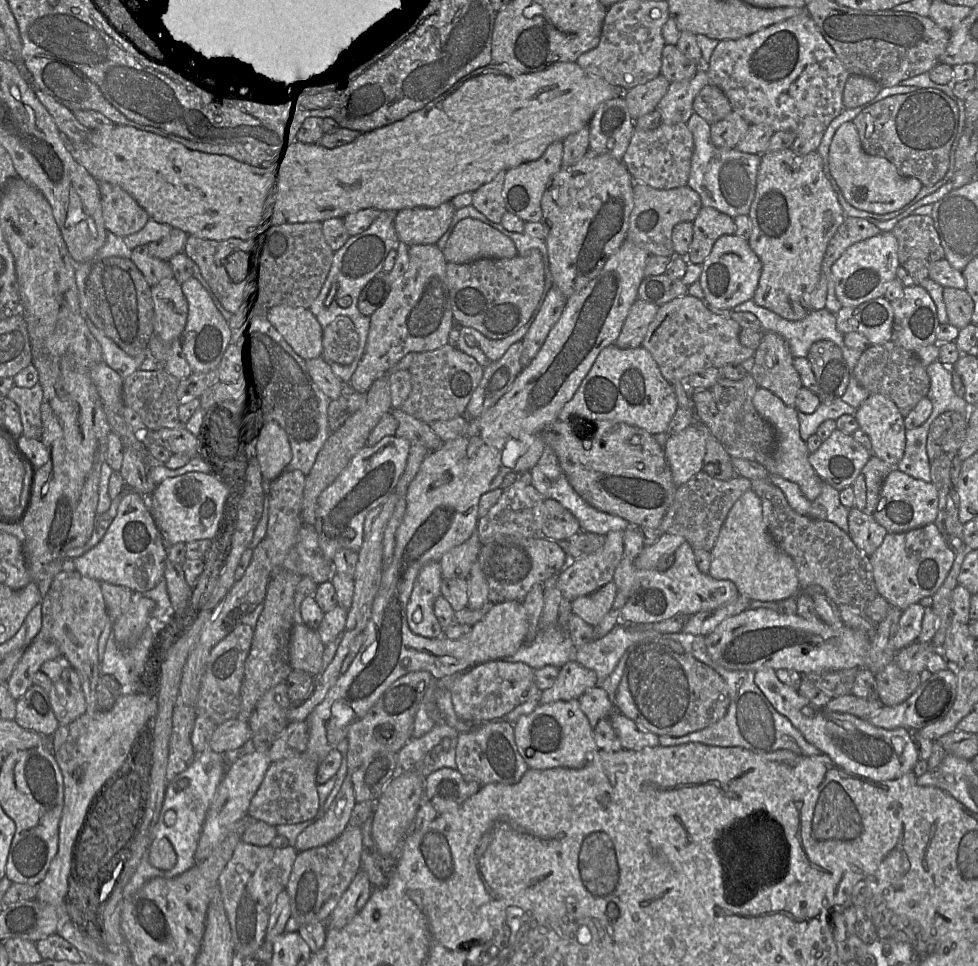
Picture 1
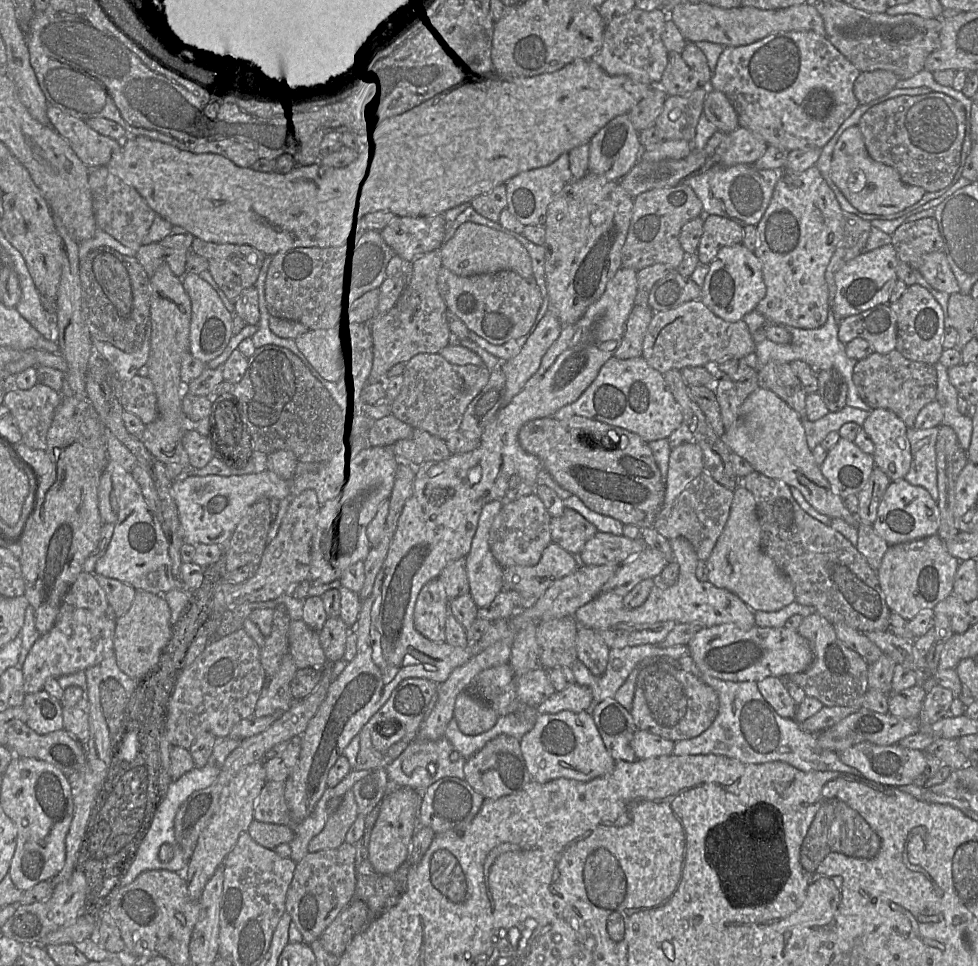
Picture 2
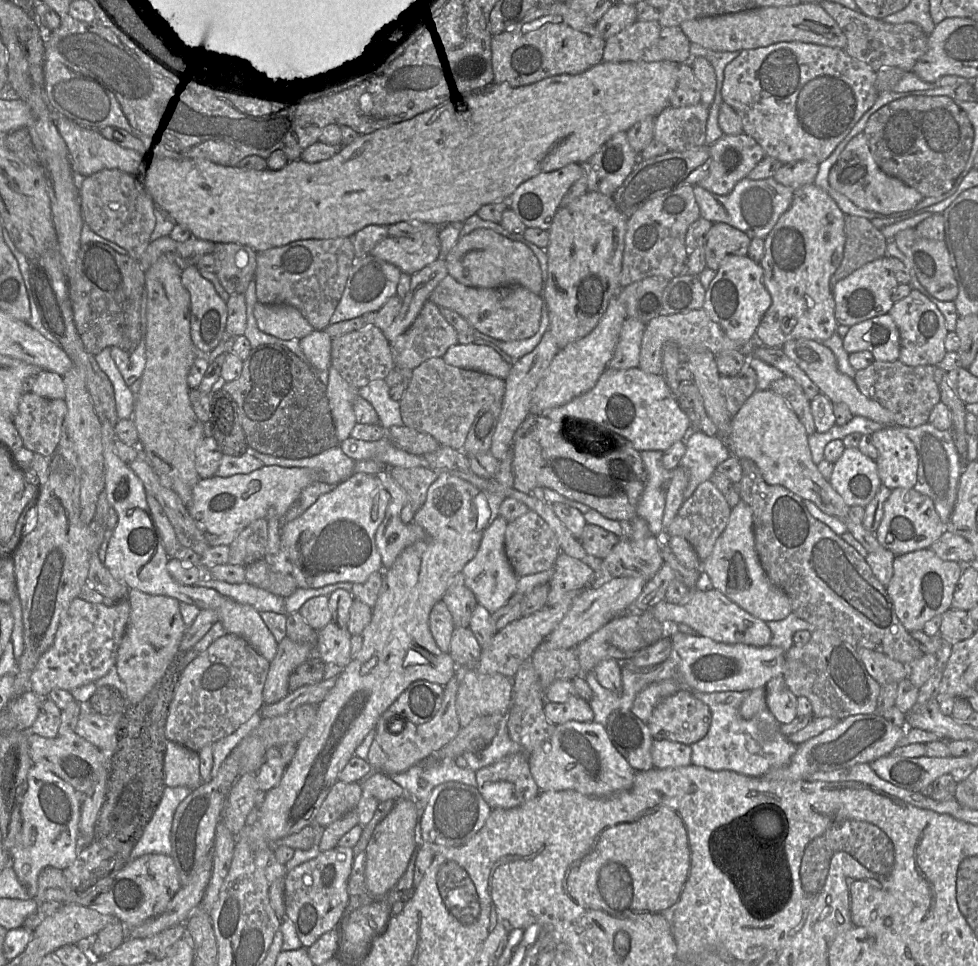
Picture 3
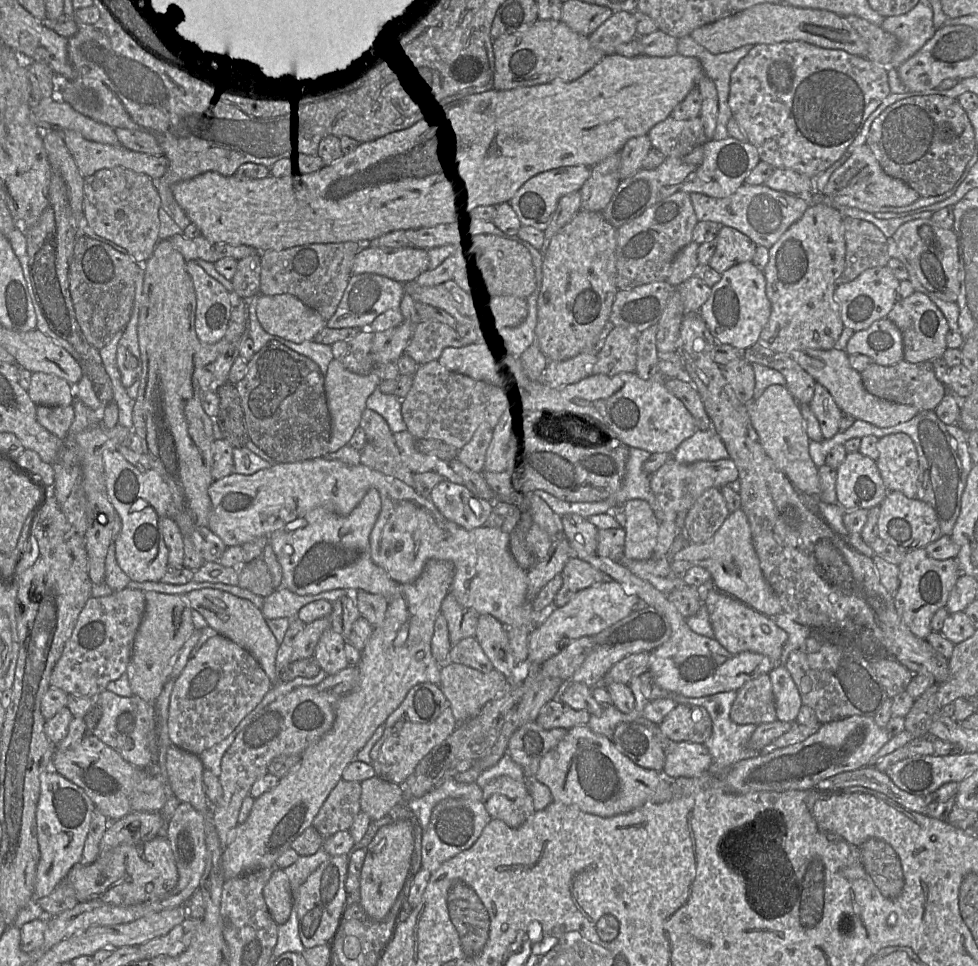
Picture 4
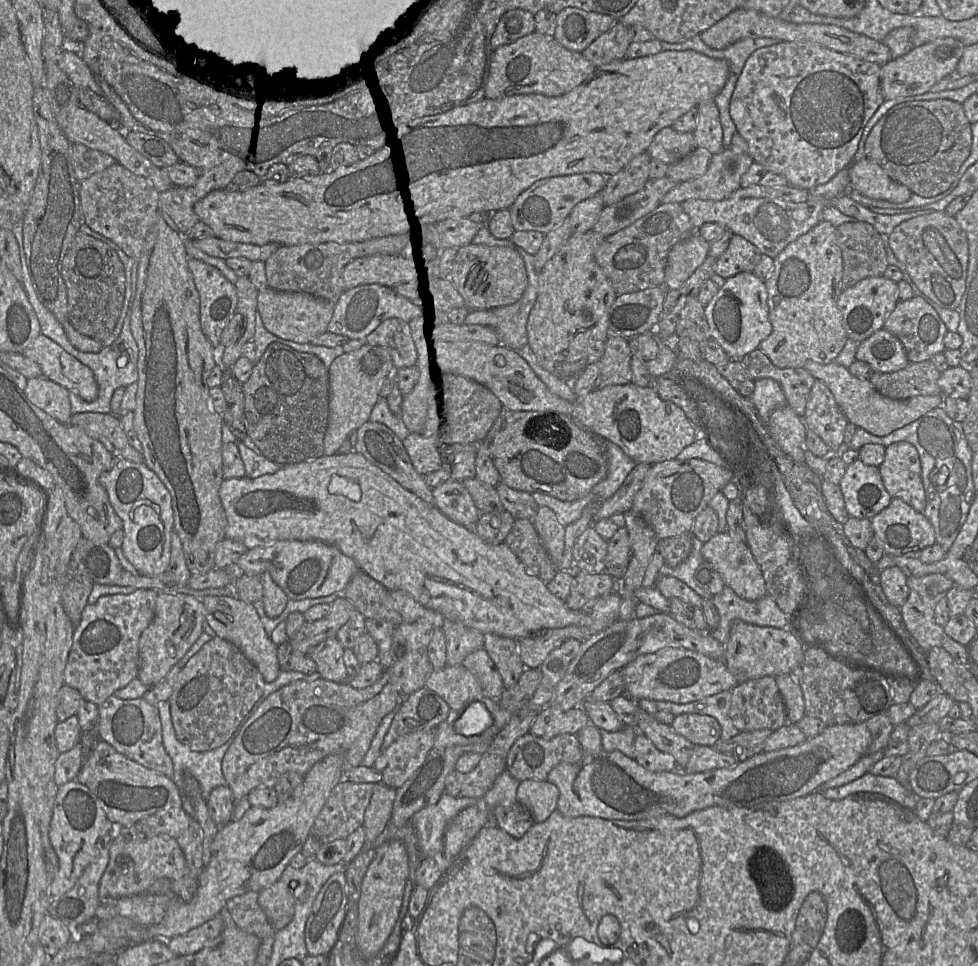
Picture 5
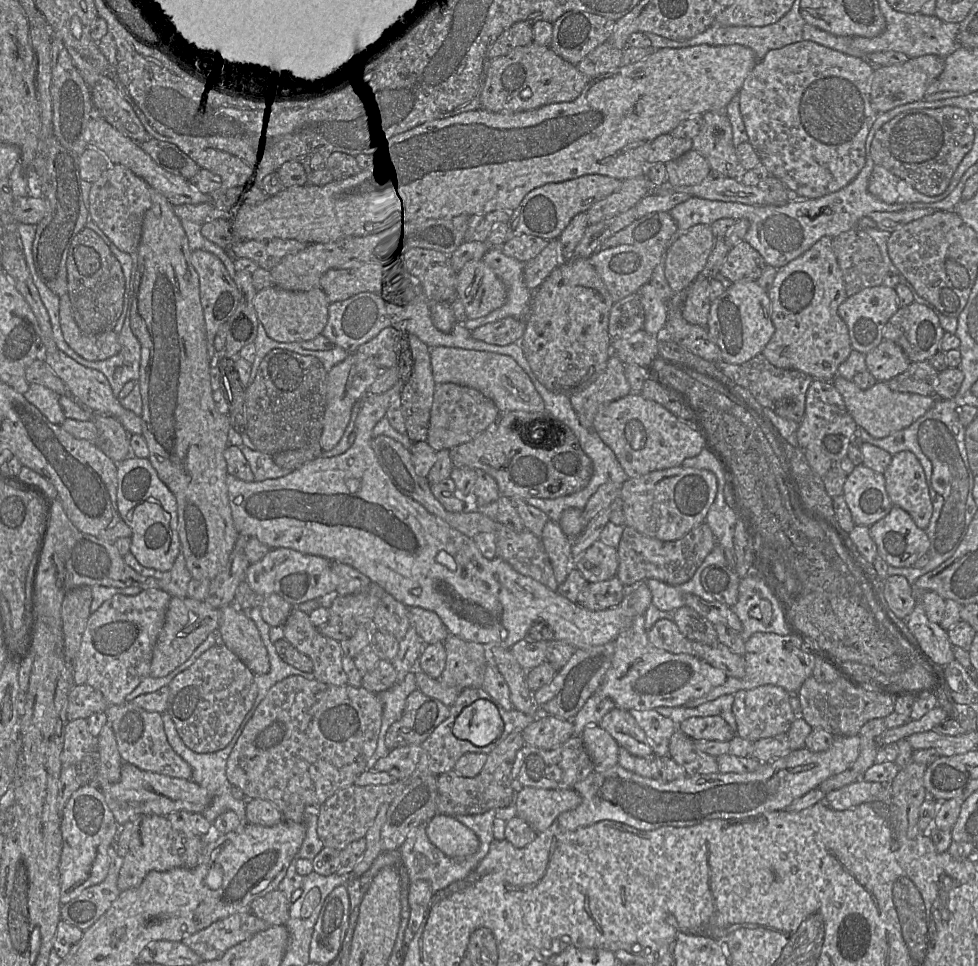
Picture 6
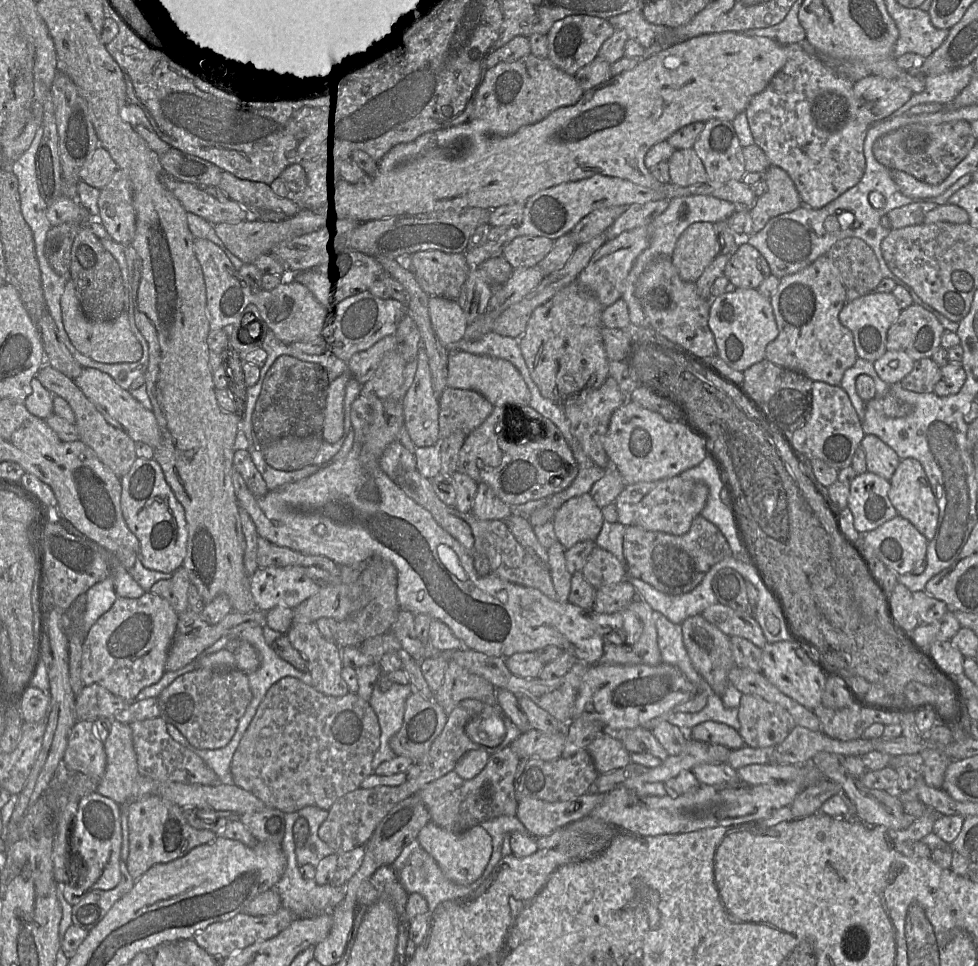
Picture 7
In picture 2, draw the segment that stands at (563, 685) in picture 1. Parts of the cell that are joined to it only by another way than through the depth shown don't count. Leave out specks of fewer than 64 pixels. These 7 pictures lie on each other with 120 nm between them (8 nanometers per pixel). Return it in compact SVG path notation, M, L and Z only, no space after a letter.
M573 683L561 691L556 691L547 700L537 706L539 714L556 714L561 711L579 713L589 711L593 700L589 687Z

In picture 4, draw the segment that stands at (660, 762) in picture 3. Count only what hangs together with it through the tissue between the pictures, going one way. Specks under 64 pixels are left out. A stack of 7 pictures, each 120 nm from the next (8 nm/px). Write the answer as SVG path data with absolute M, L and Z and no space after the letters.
M674 742L665 748L665 765L661 772L668 779L692 778L709 773L712 756L703 743Z

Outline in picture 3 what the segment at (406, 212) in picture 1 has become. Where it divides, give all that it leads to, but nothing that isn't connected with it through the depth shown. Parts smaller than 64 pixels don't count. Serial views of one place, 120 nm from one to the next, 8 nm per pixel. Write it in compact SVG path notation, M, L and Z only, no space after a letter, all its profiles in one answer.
M431 226L409 238L388 236L369 254L393 264L401 273L412 275L442 257L438 233L439 227Z

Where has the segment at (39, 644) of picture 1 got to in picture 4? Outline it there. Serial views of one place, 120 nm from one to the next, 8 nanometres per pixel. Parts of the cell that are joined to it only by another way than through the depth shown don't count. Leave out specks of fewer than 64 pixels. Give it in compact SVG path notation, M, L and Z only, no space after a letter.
M125 588L108 596L90 597L52 670L50 687L93 699L106 690L108 683L124 675L145 607L144 592L137 589Z

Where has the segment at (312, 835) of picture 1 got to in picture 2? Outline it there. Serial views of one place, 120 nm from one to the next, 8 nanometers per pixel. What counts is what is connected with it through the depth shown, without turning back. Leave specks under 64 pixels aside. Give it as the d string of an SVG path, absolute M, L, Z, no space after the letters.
M350 789L343 795L338 808L329 815L323 830L309 842L309 852L334 849L343 844L358 814L358 805L353 790Z

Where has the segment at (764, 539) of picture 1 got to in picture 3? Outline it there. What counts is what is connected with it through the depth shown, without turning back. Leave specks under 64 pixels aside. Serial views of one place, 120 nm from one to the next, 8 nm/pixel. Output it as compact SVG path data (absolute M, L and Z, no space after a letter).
M743 500L731 508L725 529L717 538L712 553L700 563L700 568L710 577L714 589L758 619L765 622L782 620L792 612L786 593L769 580L761 566L755 548L753 513Z

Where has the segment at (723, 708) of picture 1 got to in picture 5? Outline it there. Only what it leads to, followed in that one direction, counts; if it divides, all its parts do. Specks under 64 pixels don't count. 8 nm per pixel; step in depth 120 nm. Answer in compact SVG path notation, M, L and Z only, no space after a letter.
M683 713L674 718L671 726L694 745L714 746L721 736L719 722L708 715Z

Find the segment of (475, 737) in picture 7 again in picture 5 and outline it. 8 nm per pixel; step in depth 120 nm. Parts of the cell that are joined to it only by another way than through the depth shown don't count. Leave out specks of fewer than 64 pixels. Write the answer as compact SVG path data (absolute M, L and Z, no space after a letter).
M473 701L454 722L454 730L463 736L482 735L494 725L494 718L481 701Z

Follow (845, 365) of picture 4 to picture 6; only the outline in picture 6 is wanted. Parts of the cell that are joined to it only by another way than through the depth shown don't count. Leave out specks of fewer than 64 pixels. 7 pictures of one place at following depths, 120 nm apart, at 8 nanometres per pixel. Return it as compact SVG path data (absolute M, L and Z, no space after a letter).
M836 375L832 383L841 394L849 414L858 427L865 429L875 438L884 438L907 428L923 416L937 399L936 396L893 391L885 382L876 382L873 387L863 390L853 380L847 380Z

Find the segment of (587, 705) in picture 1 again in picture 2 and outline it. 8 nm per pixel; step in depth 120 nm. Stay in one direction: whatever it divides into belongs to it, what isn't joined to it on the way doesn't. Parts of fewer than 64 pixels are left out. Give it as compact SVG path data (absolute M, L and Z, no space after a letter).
M607 698L592 709L591 716L615 761L634 762L638 759L631 746L638 728L630 711L615 698Z

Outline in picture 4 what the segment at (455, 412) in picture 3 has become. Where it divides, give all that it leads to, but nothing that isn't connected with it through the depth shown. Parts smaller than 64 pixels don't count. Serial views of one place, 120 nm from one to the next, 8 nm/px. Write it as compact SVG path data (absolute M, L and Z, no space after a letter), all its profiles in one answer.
M432 360L417 365L412 376L411 387L407 395L401 400L401 414L407 426L407 431L416 439L441 440L459 450L470 441L482 423L490 424L493 434L494 415L503 399L503 395L496 386L489 382L476 380L452 371L440 364L438 360Z

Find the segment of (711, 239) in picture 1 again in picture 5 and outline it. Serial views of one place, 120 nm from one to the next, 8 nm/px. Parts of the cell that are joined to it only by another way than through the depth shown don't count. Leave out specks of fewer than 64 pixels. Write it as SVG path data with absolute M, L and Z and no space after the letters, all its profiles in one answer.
M733 234L725 252L716 259L715 274L727 279L741 272L753 272L761 256L761 251L754 244Z

